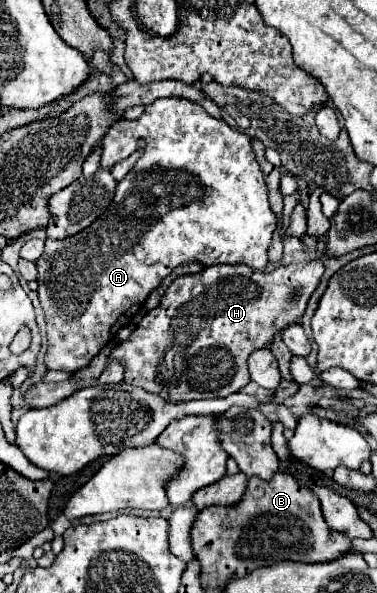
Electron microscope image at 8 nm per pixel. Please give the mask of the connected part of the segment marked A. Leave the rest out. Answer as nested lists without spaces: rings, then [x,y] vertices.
[[[159,99],[145,107],[139,119],[119,119],[119,123],[109,129],[103,137],[101,169],[111,171],[115,163],[127,159],[137,149],[137,139],[145,139],[145,153],[129,175],[117,183],[109,207],[111,223],[95,221],[85,231],[67,239],[47,239],[45,253],[37,261],[37,295],[47,319],[47,369],[67,373],[85,369],[101,347],[113,341],[117,331],[125,325],[123,319],[133,319],[133,311],[139,313],[151,291],[181,263],[249,265],[253,271],[265,271],[267,267],[267,249],[279,219],[269,205],[267,185],[245,133],[233,129],[223,119],[211,117],[201,105],[187,99]]]

